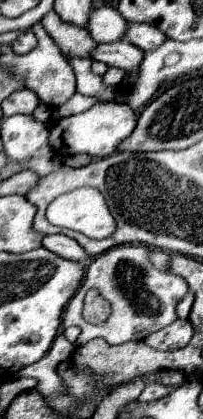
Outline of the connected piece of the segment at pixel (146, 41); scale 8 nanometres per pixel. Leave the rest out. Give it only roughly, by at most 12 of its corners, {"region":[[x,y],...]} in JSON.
{"region":[[129,23],[125,39],[143,51],[167,37],[153,25]]}

